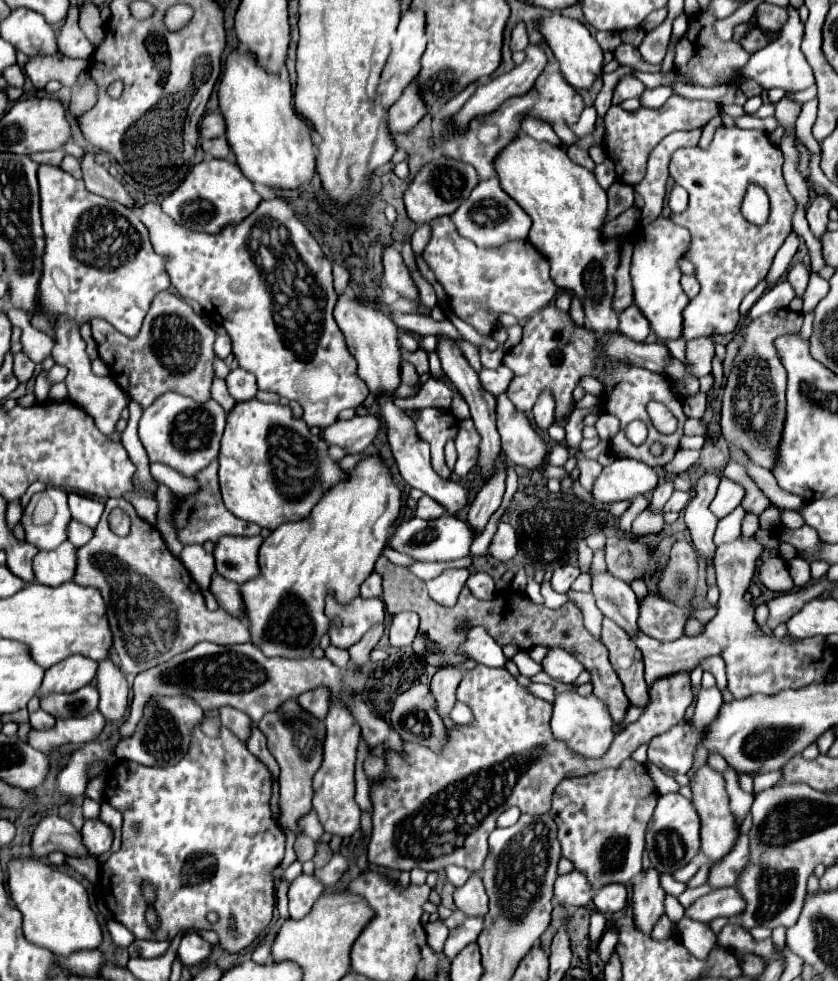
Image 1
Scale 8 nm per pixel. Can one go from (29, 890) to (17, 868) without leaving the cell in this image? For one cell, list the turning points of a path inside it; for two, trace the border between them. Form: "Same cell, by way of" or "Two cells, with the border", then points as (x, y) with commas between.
Same cell, by way of (18, 880)

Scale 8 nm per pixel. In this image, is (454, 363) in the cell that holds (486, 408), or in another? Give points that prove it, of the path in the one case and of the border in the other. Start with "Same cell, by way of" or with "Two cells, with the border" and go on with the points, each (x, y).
Same cell, by way of (469, 393)

